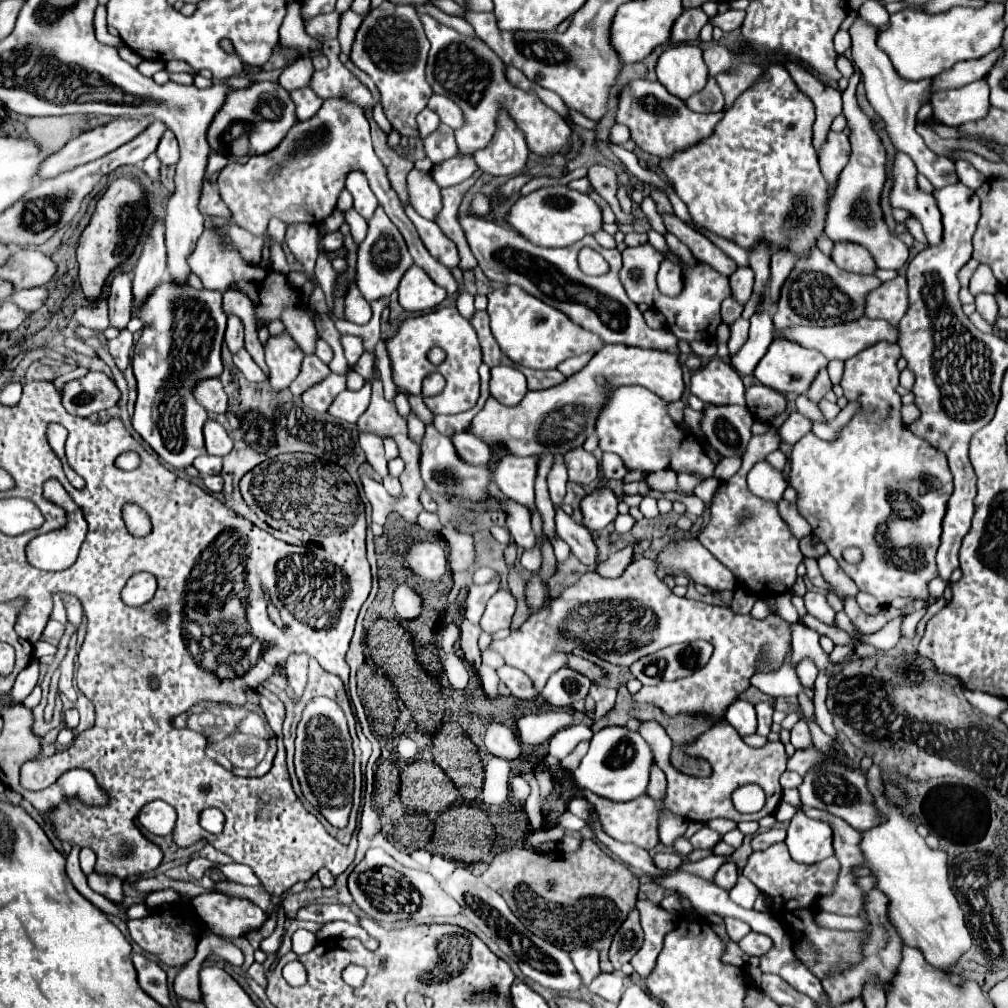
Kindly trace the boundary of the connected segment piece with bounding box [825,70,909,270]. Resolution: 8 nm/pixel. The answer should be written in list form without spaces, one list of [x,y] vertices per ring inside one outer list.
[[[855,70],[853,76],[849,78],[849,88],[843,92],[843,114],[847,118],[847,124],[851,128],[851,160],[843,168],[835,194],[831,198],[831,208],[827,212],[827,222],[825,222],[825,234],[831,240],[849,240],[863,244],[871,256],[875,258],[875,264],[879,268],[887,270],[901,270],[909,258],[907,246],[901,242],[897,236],[893,236],[881,216],[879,208],[879,192],[885,182],[885,150],[877,138],[877,134],[871,128],[869,118],[861,112],[855,100],[855,86],[859,82],[859,72]]]

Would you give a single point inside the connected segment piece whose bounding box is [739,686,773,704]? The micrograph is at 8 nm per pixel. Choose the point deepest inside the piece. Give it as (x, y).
(751, 694)

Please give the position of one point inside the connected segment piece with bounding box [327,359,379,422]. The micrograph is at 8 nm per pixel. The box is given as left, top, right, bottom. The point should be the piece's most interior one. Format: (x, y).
(348, 406)

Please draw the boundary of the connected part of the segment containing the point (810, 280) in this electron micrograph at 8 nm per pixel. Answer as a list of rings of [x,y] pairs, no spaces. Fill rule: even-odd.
[[[811,246],[807,258],[799,258],[791,270],[787,282],[783,282],[781,296],[775,306],[773,324],[777,330],[787,326],[835,326],[847,324],[863,316],[865,294],[877,288],[881,282],[875,276],[851,274],[839,270],[835,262],[825,256],[817,246]],[[815,298],[815,304],[813,304]]]

